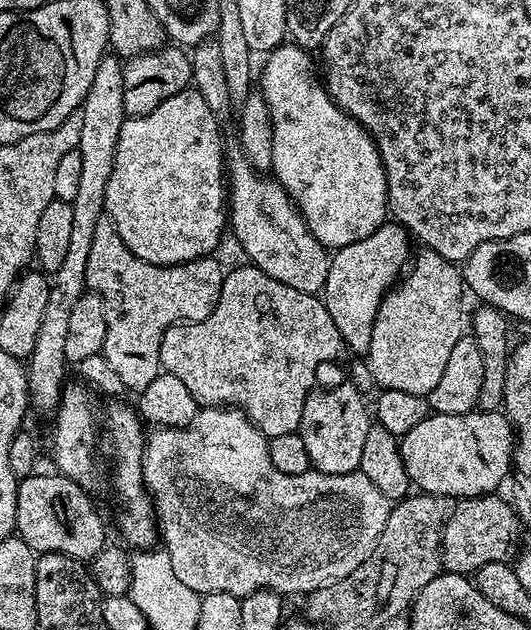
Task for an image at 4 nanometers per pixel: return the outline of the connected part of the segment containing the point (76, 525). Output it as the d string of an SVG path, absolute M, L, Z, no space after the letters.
M33 473L19 480L16 488L16 529L30 549L40 555L62 553L90 561L106 545L104 519L92 504L93 496L59 473Z

